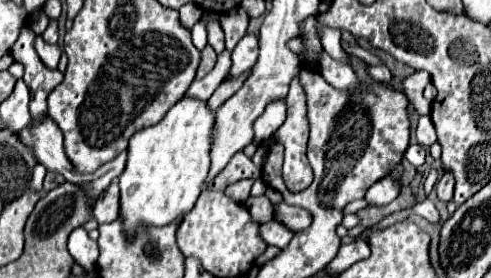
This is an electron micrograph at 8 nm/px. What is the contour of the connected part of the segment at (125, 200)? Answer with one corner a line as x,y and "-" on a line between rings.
180,99
160,123
138,131
128,145
128,163
120,175
120,219
124,235
134,239
138,229
164,227
184,217
196,203
202,187
206,185
210,169
210,131
214,125
214,113
206,109
206,103
198,99

